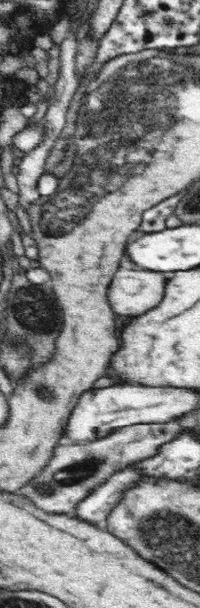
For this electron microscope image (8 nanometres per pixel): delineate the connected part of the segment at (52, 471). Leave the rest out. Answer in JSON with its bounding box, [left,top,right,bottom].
[17,418,184,514]

